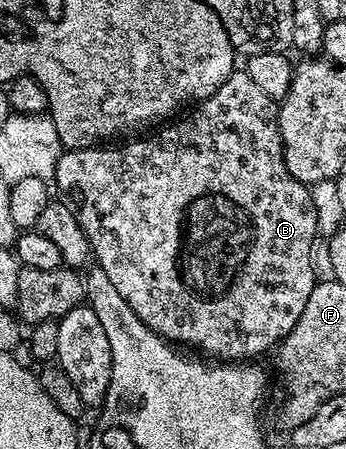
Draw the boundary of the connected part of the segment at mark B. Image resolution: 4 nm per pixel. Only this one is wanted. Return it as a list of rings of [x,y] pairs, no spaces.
[[[235,70],[224,82],[224,86],[216,90],[216,94],[201,101],[194,110],[194,116],[187,120],[175,119],[150,134],[155,136],[131,139],[123,143],[126,144],[123,148],[95,146],[63,151],[58,157],[53,183],[59,184],[66,192],[79,192],[82,195],[82,205],[77,205],[76,211],[78,219],[82,221],[82,229],[90,239],[93,259],[97,267],[108,274],[108,279],[112,281],[112,286],[116,286],[120,298],[124,298],[124,302],[128,302],[128,306],[136,310],[136,316],[146,326],[175,346],[199,348],[203,357],[213,358],[218,362],[244,362],[249,358],[258,358],[254,356],[268,351],[270,347],[271,351],[281,344],[282,339],[296,326],[296,322],[300,322],[304,306],[308,306],[308,297],[312,295],[316,283],[314,239],[319,239],[320,236],[317,211],[314,209],[311,189],[298,181],[286,165],[275,101],[270,100],[264,90],[258,89],[256,82],[248,78],[245,70]]]

